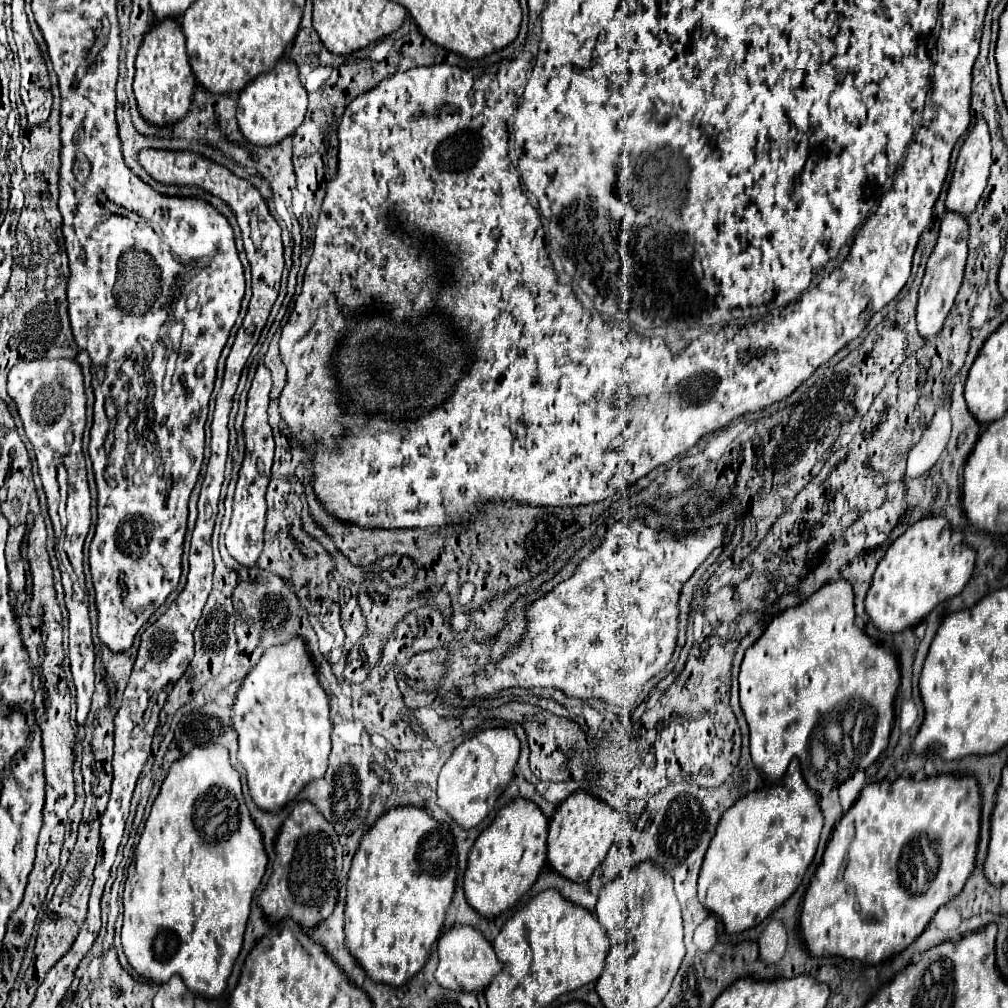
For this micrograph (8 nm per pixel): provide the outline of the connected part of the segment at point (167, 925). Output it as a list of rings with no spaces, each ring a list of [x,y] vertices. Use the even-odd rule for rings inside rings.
[[[195,747],[193,751],[189,751],[187,755],[177,759],[169,767],[169,773],[167,773],[167,777],[161,785],[161,793],[157,795],[157,799],[153,803],[151,815],[145,821],[145,829],[143,829],[139,845],[135,849],[135,875],[137,877],[129,879],[129,883],[125,885],[123,927],[121,927],[123,951],[129,959],[129,963],[133,965],[133,969],[139,975],[143,975],[145,979],[153,981],[153,983],[167,983],[173,975],[181,975],[181,979],[185,979],[185,985],[193,993],[205,995],[205,997],[219,997],[227,987],[227,979],[231,975],[233,963],[235,963],[235,959],[241,951],[243,933],[245,933],[245,925],[247,925],[247,919],[249,919],[253,893],[259,887],[265,871],[267,871],[267,853],[263,849],[263,839],[261,839],[261,833],[257,831],[255,823],[249,817],[249,809],[247,809],[243,793],[241,793],[239,773],[229,761],[229,751],[225,747]]]

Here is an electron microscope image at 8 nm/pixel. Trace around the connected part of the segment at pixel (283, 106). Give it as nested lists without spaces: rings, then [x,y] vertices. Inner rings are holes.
[[[279,61],[271,71],[259,75],[239,93],[237,123],[243,137],[253,145],[277,145],[293,135],[303,123],[307,111],[307,91],[299,81],[299,71],[293,61]]]

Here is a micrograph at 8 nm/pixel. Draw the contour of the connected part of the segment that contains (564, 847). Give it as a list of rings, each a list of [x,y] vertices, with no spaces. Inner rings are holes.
[[[577,791],[569,795],[555,811],[549,821],[549,839],[547,839],[547,861],[563,877],[571,881],[587,881],[593,871],[605,859],[615,833],[619,831],[621,815],[605,801]]]

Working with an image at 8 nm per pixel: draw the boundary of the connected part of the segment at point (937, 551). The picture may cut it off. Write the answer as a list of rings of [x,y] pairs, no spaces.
[[[925,517],[911,525],[887,549],[865,597],[865,611],[879,631],[899,633],[907,627],[919,625],[933,607],[949,597],[955,597],[969,583],[975,551],[965,543],[951,547],[949,537],[949,521],[943,517]]]

